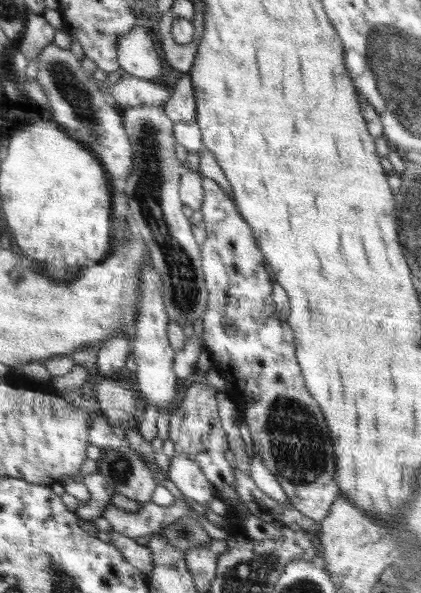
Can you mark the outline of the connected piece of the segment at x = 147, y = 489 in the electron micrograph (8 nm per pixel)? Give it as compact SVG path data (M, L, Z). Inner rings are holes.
M128 446L118 450L102 449L101 458L97 462L98 472L114 489L114 494L120 493L138 505L144 505L150 500L158 486L153 472Z

